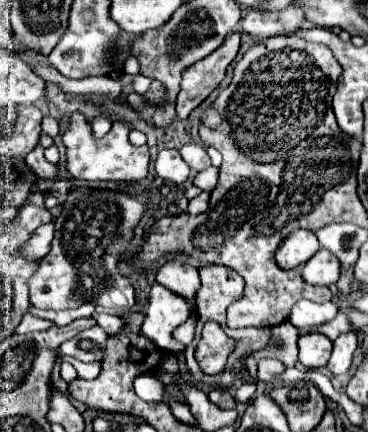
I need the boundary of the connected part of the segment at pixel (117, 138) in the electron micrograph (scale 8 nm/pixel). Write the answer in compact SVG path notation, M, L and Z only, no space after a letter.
M79 112L71 116L67 130L63 132L63 144L67 150L67 170L79 180L141 180L147 174L149 150L147 146L133 146L129 142L131 126L123 120L115 120L111 130L103 138L95 138L87 118Z

